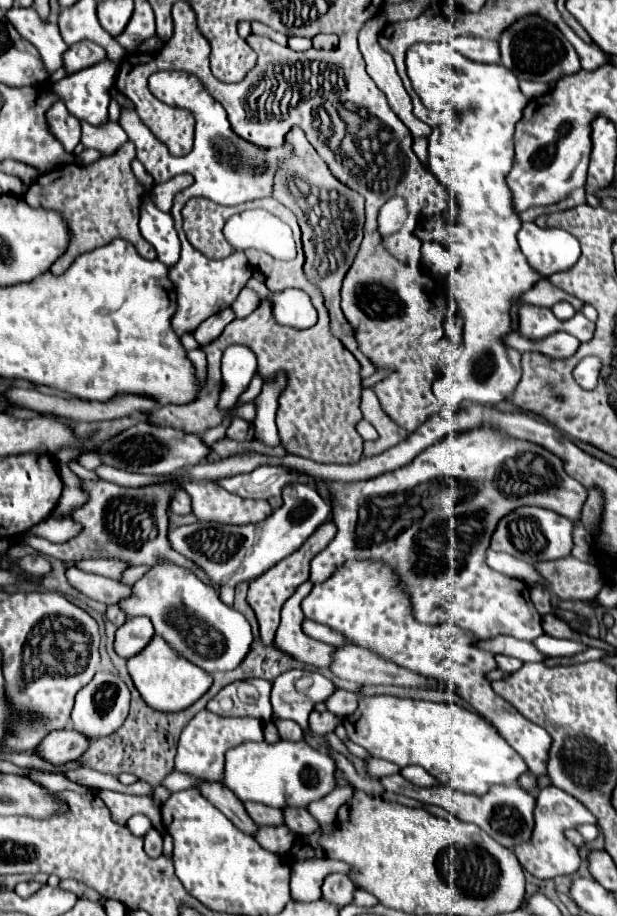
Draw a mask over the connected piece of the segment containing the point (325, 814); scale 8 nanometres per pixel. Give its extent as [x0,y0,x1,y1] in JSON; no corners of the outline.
[308,787,352,825]

